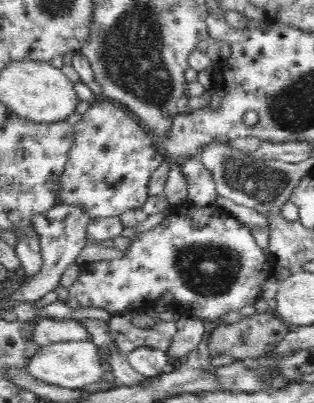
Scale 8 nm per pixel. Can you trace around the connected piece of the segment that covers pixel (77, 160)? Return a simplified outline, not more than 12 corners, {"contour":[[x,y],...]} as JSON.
{"contour":[[100,97],[72,127],[52,207],[142,208],[164,157]]}

